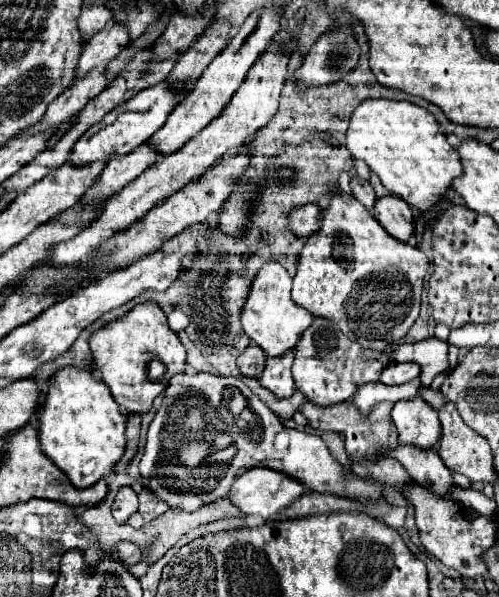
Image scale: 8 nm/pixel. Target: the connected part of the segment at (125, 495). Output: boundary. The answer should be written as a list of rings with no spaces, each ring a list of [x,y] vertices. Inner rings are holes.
[[[127,486],[121,488],[115,496],[111,510],[113,510],[113,518],[117,522],[121,522],[121,524],[127,522],[129,516],[137,512],[137,494],[133,492],[133,488],[127,488]]]

